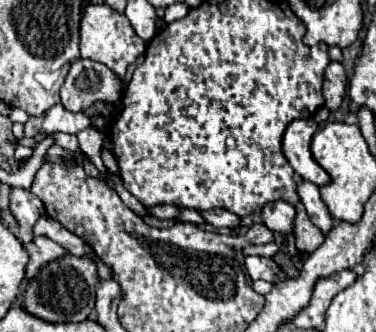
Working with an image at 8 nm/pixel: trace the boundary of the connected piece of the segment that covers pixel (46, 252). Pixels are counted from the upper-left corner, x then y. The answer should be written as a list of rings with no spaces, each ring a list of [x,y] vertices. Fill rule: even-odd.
[[[35,237],[35,243],[25,243],[25,251],[29,253],[29,263],[25,269],[25,279],[31,281],[39,275],[41,267],[49,261],[55,261],[65,255],[65,249],[47,237]]]

